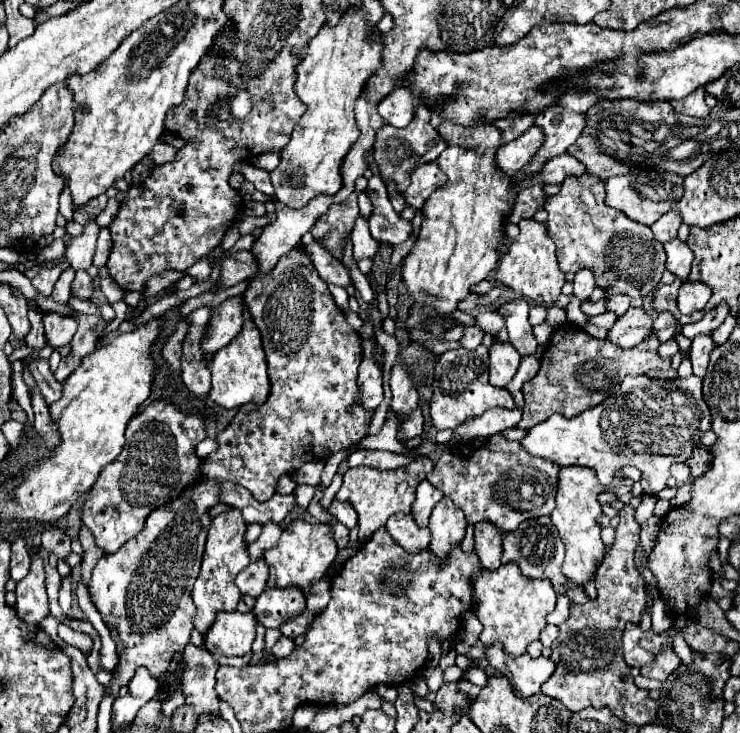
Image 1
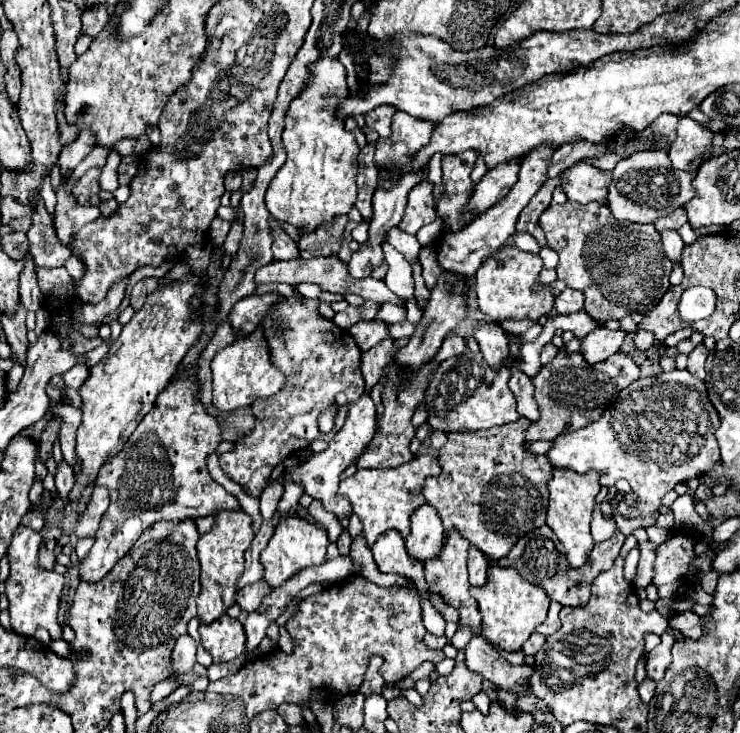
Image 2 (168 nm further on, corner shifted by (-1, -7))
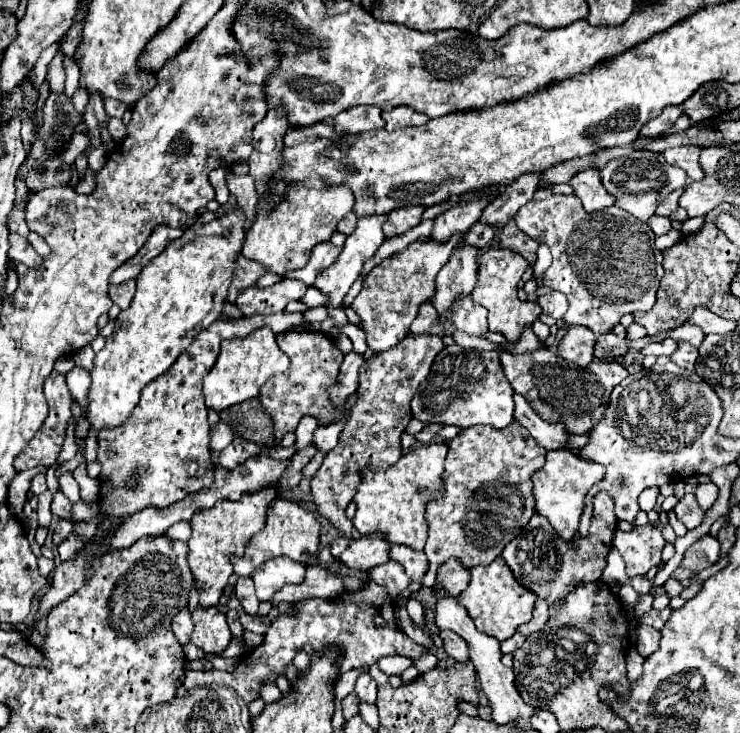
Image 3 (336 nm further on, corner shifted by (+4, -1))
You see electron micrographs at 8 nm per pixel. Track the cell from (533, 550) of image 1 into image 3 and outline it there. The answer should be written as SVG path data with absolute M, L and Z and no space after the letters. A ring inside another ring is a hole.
M597 493L593 497L593 519L589 533L585 537L577 535L573 541L563 541L551 523L535 513L525 525L525 529L503 549L503 559L511 567L519 585L535 593L539 599L545 599L549 605L565 603L565 597L581 581L599 581L607 565L607 553L613 543L617 527L617 517L613 513L613 499L607 493Z

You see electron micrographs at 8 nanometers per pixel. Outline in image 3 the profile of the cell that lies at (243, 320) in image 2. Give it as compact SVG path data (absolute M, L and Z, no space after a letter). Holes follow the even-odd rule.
M285 277L283 281L279 281L267 289L249 287L245 291L241 291L241 295L237 297L237 307L243 311L245 317L251 317L255 313L271 315L271 313L283 311L289 301L301 299L305 295L305 291L307 291L307 285L303 281Z

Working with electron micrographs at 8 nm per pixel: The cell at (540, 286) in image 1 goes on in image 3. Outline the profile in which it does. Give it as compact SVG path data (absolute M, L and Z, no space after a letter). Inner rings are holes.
M489 249L479 259L479 271L477 271L477 285L471 293L473 301L483 305L489 311L489 331L501 333L509 343L519 341L525 327L535 323L541 315L541 307L537 303L519 301L517 289L521 275L527 271L527 261L513 251L505 249Z

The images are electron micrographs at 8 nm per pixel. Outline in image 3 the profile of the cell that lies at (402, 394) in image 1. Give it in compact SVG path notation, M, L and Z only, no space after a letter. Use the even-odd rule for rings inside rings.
M461 245L461 249L453 249L453 257L449 257L445 267L437 273L437 291L431 299L433 307L439 313L447 311L457 297L469 295L473 291L475 277L477 277L477 249L469 249L469 245Z

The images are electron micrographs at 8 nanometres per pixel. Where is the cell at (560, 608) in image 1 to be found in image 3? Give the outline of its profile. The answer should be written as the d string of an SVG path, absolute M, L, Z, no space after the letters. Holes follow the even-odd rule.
M537 599L535 601L535 611L533 611L533 619L529 621L529 623L525 623L525 625L521 625L517 631L521 633L521 635L531 635L531 633L535 633L535 631L541 631L545 625L547 625L547 621L549 621L549 603L547 601L543 601L543 599Z

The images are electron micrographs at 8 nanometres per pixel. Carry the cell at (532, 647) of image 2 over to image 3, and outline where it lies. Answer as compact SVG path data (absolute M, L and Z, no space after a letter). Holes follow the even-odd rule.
M515 633L513 637L501 643L501 653L515 653L523 643L525 643L525 637L521 633Z

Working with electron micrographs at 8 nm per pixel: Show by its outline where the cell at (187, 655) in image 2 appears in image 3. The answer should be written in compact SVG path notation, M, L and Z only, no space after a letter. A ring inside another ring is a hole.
M181 609L181 611L173 617L171 629L173 629L173 633L175 633L175 637L177 637L177 641L179 641L181 645L187 645L187 643L189 643L189 637L191 637L191 633L193 633L193 621L191 621L189 609Z

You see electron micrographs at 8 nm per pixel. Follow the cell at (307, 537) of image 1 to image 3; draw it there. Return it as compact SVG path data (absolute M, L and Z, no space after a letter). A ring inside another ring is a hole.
M279 497L269 505L269 513L261 533L255 533L249 539L249 545L245 547L245 553L241 557L233 557L235 573L239 577L249 577L261 563L277 555L287 555L297 563L309 563L319 551L319 535L321 535L321 523L315 519L311 511L303 509L295 501Z

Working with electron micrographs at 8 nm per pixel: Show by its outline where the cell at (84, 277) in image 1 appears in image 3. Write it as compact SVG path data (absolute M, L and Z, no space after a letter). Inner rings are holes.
M9 233L9 259L17 261L17 263L25 263L27 267L39 267L41 265L41 257L35 253L35 249L27 243L25 237L21 237L19 233Z

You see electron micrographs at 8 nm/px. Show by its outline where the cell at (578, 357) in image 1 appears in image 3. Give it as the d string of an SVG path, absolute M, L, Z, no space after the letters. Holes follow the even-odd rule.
M537 349L527 353L501 353L499 357L505 377L509 379L515 393L523 395L539 417L549 423L563 423L567 433L585 435L601 421L605 407L609 405L611 391L629 373L615 361L593 361L585 369L569 369L567 363L559 361L553 351Z

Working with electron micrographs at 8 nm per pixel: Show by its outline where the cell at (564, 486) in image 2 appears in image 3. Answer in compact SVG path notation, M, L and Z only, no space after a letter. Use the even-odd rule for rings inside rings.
M557 449L547 453L547 461L543 469L533 473L533 497L535 497L535 511L545 515L553 529L559 533L563 541L571 541L577 533L579 519L583 513L585 493L601 481L605 475L605 467L599 463L589 463L575 457L569 449Z

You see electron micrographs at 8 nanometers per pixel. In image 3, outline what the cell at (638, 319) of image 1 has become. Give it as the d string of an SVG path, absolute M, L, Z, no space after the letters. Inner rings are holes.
M569 327L557 345L557 357L565 359L571 367L585 367L593 361L593 343L597 335L585 327Z

